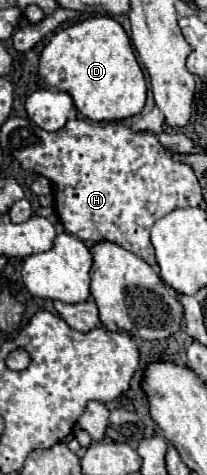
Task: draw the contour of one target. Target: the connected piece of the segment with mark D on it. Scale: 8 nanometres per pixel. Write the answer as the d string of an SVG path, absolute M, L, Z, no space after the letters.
M90 17L90 19L74 23L72 27L58 31L40 55L38 73L50 87L56 87L58 91L68 93L74 99L76 109L90 121L112 121L112 119L122 121L122 119L138 115L146 103L144 73L136 61L136 55L132 51L126 31L112 17Z

